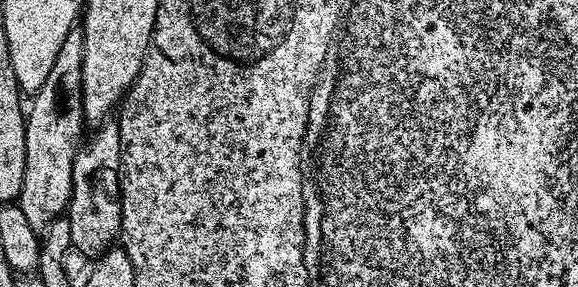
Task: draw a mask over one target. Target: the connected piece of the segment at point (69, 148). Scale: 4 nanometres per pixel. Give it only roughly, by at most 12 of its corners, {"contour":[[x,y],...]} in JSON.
{"contour":[[69,31],[25,122],[17,204],[37,232],[69,207],[83,125]]}

